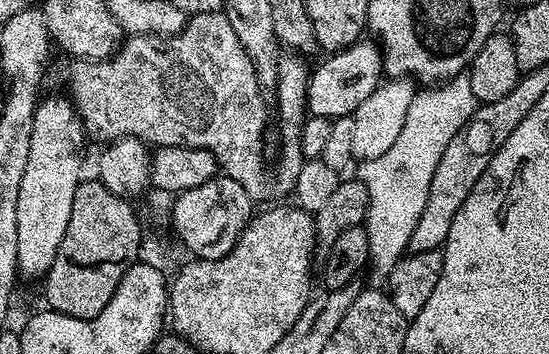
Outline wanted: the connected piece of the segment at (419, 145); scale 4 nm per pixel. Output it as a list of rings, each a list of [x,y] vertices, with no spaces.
[[[455,76],[442,85],[427,87],[416,92],[413,103],[406,114],[405,126],[393,146],[381,157],[373,157],[362,164],[357,171],[365,189],[369,189],[369,209],[365,226],[369,237],[369,270],[366,272],[366,286],[383,289],[388,286],[391,270],[408,250],[411,236],[421,221],[425,201],[429,197],[429,185],[433,173],[437,173],[437,161],[452,141],[454,134],[468,123],[479,102],[473,96],[469,79]]]

